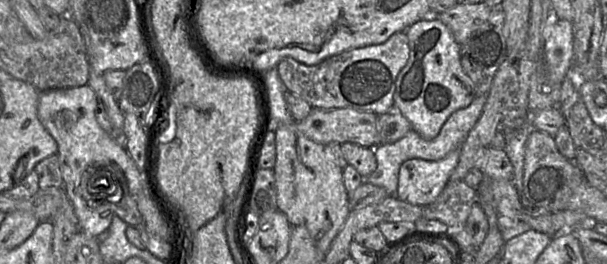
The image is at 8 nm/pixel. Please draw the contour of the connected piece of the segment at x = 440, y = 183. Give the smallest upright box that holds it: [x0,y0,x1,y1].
[396,149,460,205]

